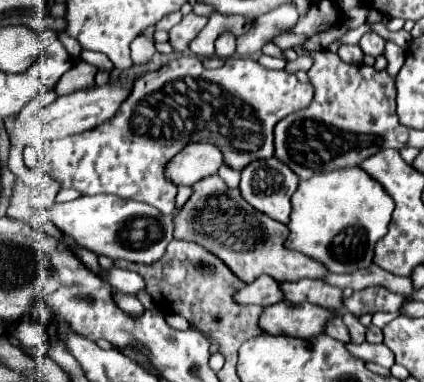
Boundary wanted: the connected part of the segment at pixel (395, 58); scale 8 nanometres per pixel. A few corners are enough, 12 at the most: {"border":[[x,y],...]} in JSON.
{"border":[[393,41],[385,45],[387,73],[397,75],[405,51]]}

